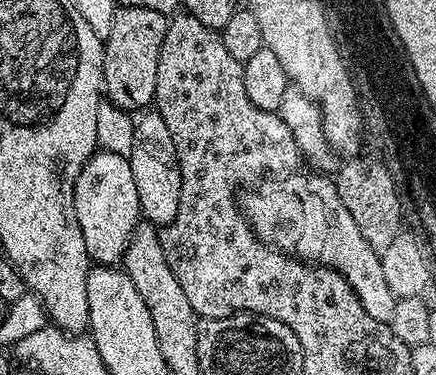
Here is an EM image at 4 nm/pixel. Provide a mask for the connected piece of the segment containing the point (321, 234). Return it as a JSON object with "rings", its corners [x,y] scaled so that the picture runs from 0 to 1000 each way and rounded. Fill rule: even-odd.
{"rings":[[[670,459],[642,472],[615,507],[555,520],[553,549],[576,611],[603,645],[633,667],[727,709],[771,720],[810,768],[837,832],[865,853],[894,861],[906,829],[908,789],[883,747],[872,669],[858,667],[828,629],[828,608],[800,576],[800,555],[782,544],[766,483],[748,461]]]}

